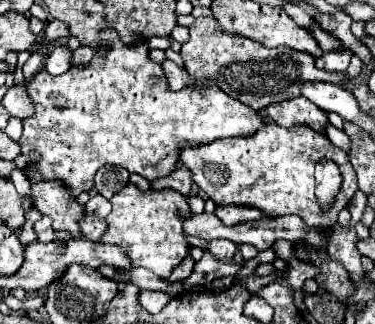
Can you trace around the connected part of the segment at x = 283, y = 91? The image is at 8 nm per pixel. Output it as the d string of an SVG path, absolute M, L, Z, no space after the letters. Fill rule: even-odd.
M213 17L195 19L195 23L189 27L189 35L191 35L189 41L181 45L181 57L193 81L201 81L207 77L217 79L217 83L223 87L227 95L243 101L255 111L265 109L271 103L281 103L299 97L303 83L315 81L327 81L335 85L351 83L351 79L341 71L329 73L317 69L313 65L313 57L307 55L305 51L291 51L291 47L269 49L259 43L253 43L251 39L229 35L219 27L219 23Z

